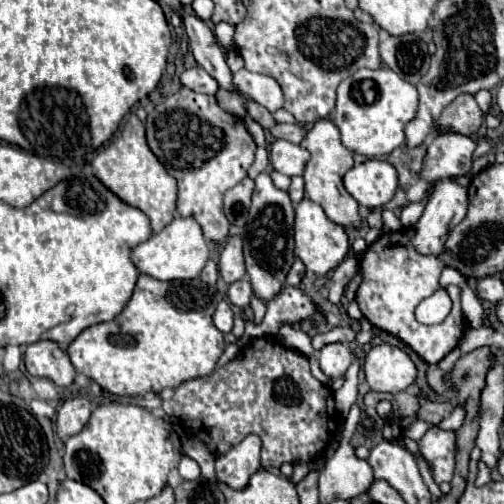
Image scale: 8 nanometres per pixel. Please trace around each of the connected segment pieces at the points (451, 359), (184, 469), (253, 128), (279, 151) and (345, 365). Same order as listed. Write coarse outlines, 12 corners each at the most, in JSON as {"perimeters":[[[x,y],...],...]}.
{"perimeters":[[[458,347],[448,353],[439,368],[449,372],[462,356]],[[183,457],[179,475],[183,479],[201,477],[197,461]],[[250,117],[244,119],[258,146],[266,146],[265,131]],[[277,139],[271,145],[273,169],[287,177],[303,175],[309,151]],[[343,343],[319,351],[321,371],[343,377],[353,355]]]}

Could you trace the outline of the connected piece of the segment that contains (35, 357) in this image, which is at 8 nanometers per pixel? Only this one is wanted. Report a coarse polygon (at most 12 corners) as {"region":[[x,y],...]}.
{"region":[[55,341],[31,343],[25,351],[29,375],[61,387],[77,373]]}

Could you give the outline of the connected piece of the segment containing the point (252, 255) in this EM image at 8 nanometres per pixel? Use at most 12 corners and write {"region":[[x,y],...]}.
{"region":[[263,171],[245,225],[255,297],[269,303],[295,261],[293,203]]}

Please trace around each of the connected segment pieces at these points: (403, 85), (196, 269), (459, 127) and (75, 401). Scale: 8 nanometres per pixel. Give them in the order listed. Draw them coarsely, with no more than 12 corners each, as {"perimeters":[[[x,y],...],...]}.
{"perimeters":[[[389,67],[337,89],[347,149],[379,157],[405,143],[417,89]],[[193,217],[137,245],[135,267],[159,281],[195,279],[209,247]],[[459,95],[435,125],[473,135],[485,115],[475,97]],[[85,397],[63,401],[57,411],[57,435],[77,435],[91,415]]]}

